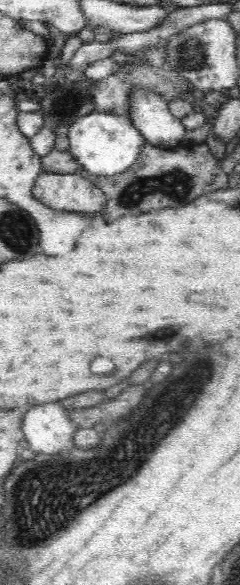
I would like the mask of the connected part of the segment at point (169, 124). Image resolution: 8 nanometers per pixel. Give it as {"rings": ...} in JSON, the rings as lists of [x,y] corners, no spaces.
{"rings":[[[139,89],[130,102],[130,121],[147,143],[163,148],[178,148],[185,144],[187,130],[180,118],[171,114],[168,102],[157,93]]]}

